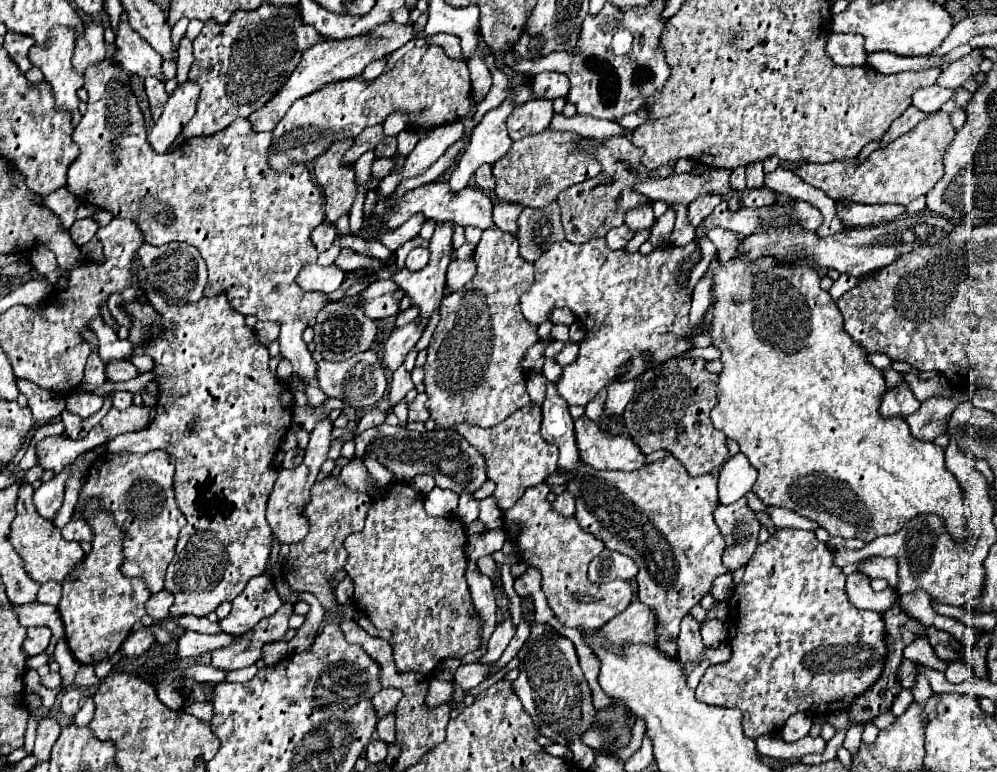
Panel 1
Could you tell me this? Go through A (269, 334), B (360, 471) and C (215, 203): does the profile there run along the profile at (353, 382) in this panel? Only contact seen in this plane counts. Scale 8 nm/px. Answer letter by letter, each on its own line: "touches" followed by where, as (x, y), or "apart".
A: apart
B: apart
C: touches (318, 382)

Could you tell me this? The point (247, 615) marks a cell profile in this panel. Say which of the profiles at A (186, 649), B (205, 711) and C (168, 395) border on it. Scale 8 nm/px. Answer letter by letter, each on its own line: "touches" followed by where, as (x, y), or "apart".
A: touches (228, 633)
B: apart
C: touches (246, 584)

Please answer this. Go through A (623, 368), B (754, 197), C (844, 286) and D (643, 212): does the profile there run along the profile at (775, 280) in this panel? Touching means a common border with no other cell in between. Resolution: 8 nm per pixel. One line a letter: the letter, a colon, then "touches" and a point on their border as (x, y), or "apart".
A: touches (711, 320)
B: apart
C: touches (832, 297)
D: apart

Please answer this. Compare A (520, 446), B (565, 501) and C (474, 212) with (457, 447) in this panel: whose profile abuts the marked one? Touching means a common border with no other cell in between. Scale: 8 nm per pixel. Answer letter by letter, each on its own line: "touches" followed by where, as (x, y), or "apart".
A: touches (472, 447)
B: apart
C: apart

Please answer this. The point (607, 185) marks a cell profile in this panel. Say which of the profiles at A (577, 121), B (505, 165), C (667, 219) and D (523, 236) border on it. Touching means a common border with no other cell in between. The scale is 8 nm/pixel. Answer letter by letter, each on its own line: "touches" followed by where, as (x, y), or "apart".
A: touches (613, 135)
B: touches (584, 181)
C: apart
D: touches (561, 219)

